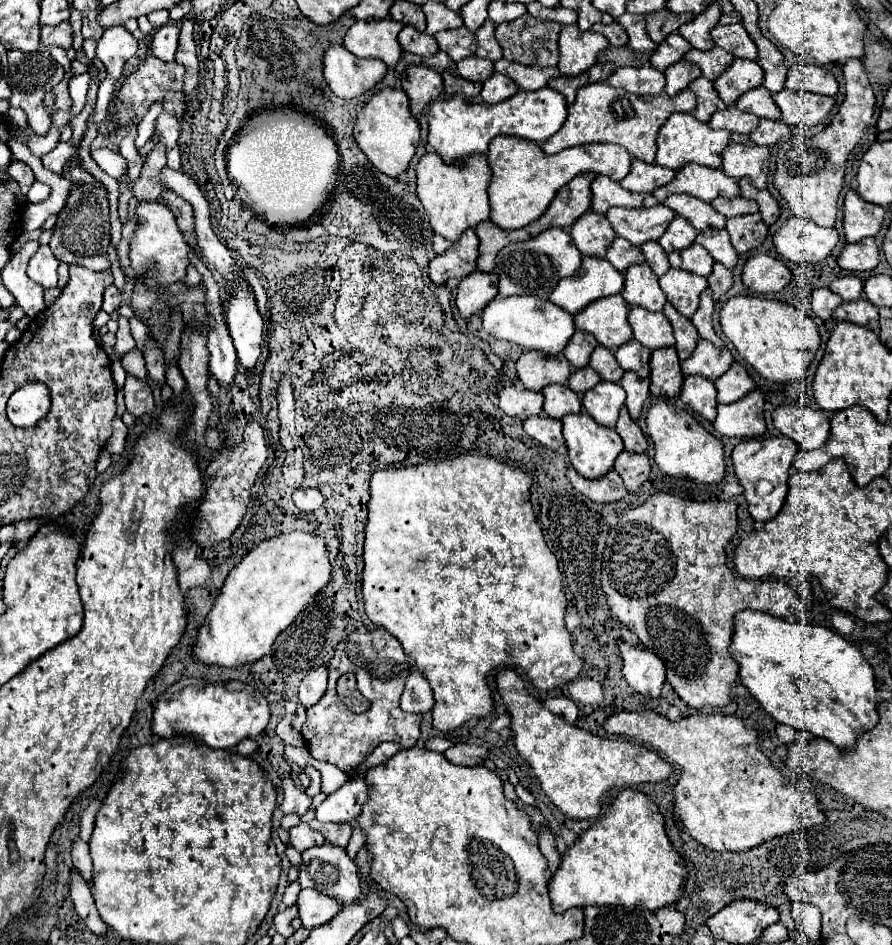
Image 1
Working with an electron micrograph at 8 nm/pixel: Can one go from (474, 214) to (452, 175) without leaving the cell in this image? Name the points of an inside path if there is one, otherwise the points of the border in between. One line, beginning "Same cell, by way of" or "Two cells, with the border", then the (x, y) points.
Same cell, by way of (470, 209)

